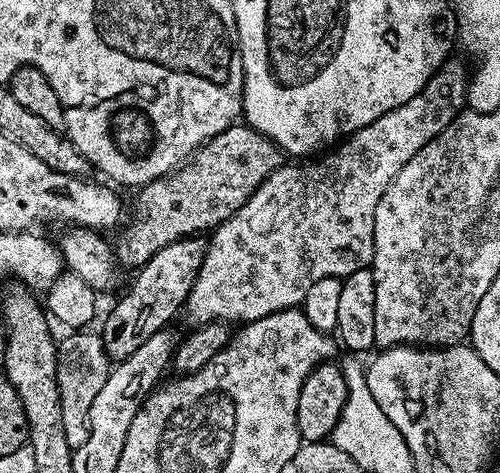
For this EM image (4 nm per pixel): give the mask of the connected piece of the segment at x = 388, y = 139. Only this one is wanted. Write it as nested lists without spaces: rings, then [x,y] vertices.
[[[448,59],[443,64],[443,67],[431,76],[429,83],[425,83],[423,90],[417,95],[413,95],[413,99],[409,99],[409,103],[401,103],[401,107],[381,115],[381,119],[373,119],[373,123],[369,123],[369,127],[361,127],[342,143],[336,144],[333,149],[335,161],[327,161],[324,165],[307,165],[311,163],[284,163],[280,165],[279,168],[273,170],[263,180],[261,187],[257,187],[257,191],[253,191],[253,195],[249,195],[249,199],[241,207],[241,211],[237,211],[231,218],[227,221],[222,221],[216,227],[207,241],[205,259],[197,271],[197,279],[187,295],[185,317],[187,313],[188,319],[192,321],[190,323],[192,326],[232,323],[231,321],[246,323],[248,321],[256,321],[257,319],[265,319],[265,315],[273,315],[282,309],[293,309],[302,306],[304,304],[302,301],[310,295],[311,288],[322,277],[342,279],[353,275],[353,271],[361,271],[370,266],[373,259],[373,219],[377,215],[377,203],[381,203],[381,195],[385,195],[385,191],[389,187],[389,183],[393,183],[397,171],[401,171],[401,167],[405,167],[405,163],[409,163],[409,159],[413,159],[413,155],[417,155],[417,151],[421,151],[421,147],[425,147],[425,143],[429,143],[437,134],[445,131],[445,127],[449,127],[449,123],[457,114],[464,112],[467,103],[469,69],[468,66],[466,69],[461,62],[455,60]]]

